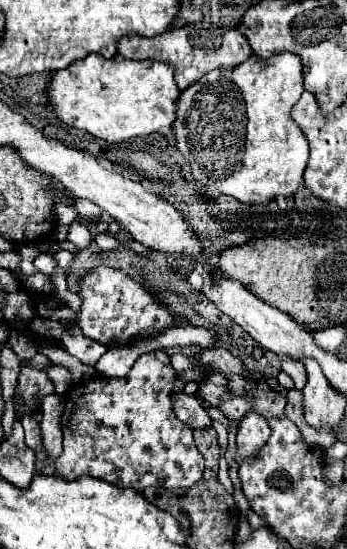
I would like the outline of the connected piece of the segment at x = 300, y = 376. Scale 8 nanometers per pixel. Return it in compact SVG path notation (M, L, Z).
M281 356L281 366L283 366L283 372L287 372L293 378L295 388L303 390L305 388L303 386L305 384L305 366L303 366L303 362L297 362L297 360L291 360L287 356Z

